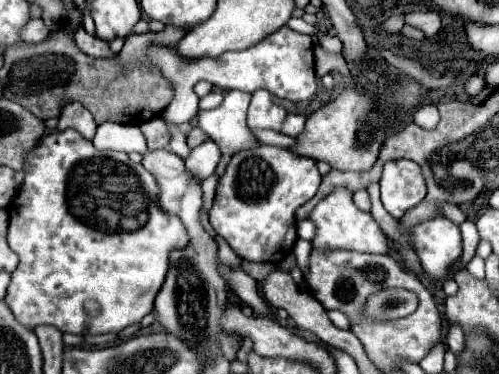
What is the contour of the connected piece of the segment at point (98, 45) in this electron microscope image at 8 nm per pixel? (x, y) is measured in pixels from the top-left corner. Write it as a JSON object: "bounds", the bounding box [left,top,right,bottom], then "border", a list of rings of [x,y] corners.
{"bounds":[75,27,117,59],"border":[[[83,27],[75,33],[75,41],[77,41],[77,47],[79,47],[85,55],[89,55],[89,57],[109,57],[109,59],[117,57],[117,53],[113,53],[113,51],[109,49],[109,43],[105,43],[103,39],[97,39],[97,37],[93,37],[93,35],[89,35]]]}

